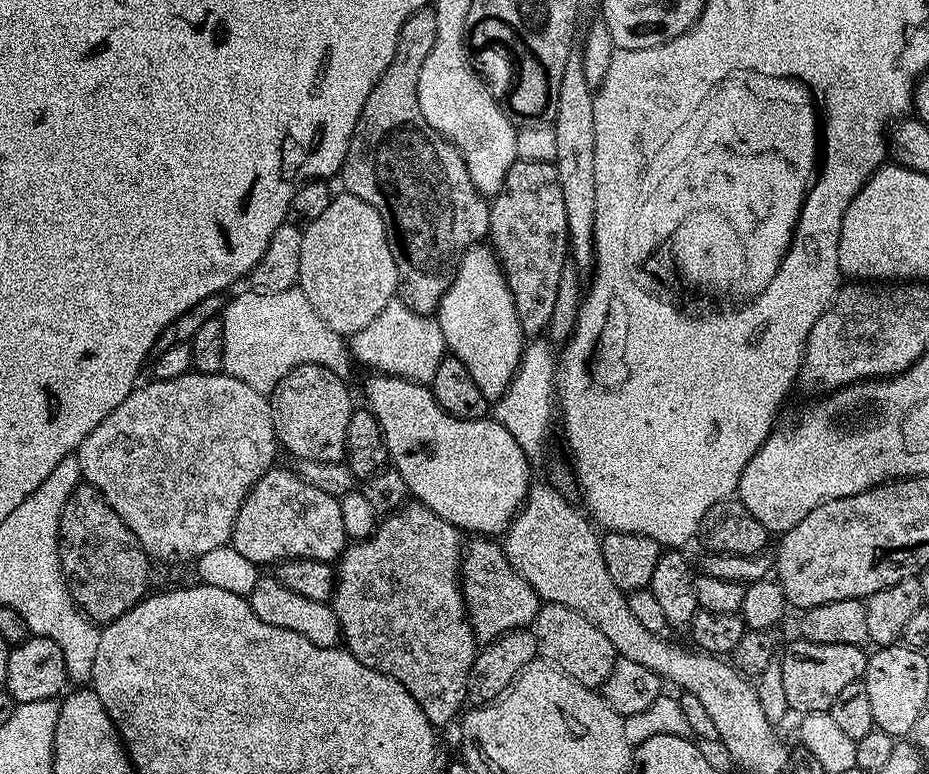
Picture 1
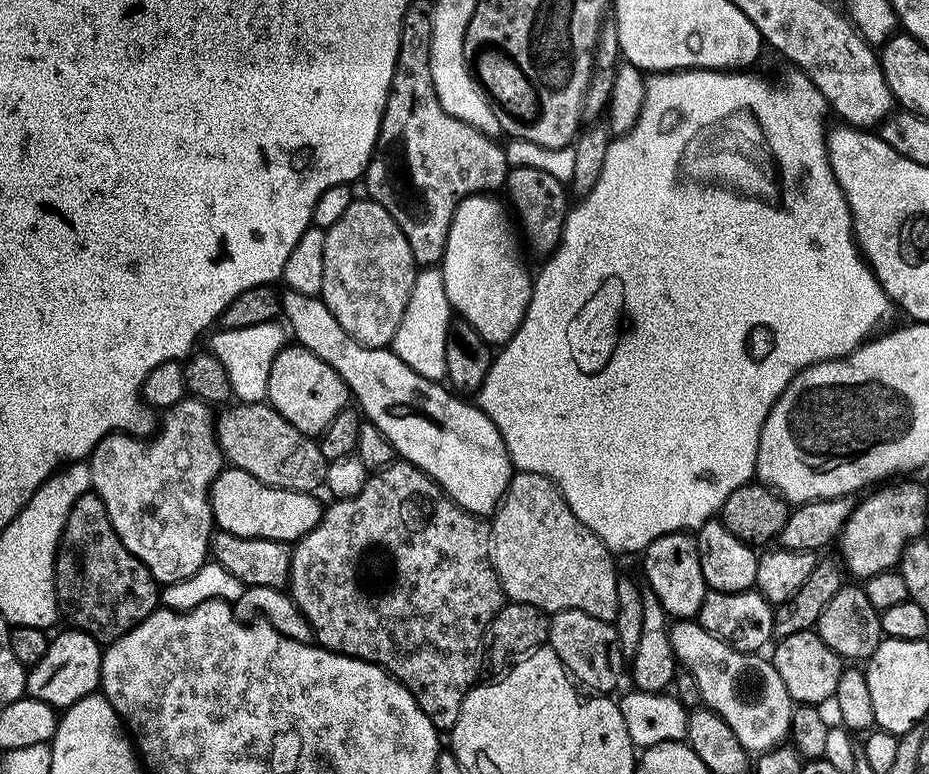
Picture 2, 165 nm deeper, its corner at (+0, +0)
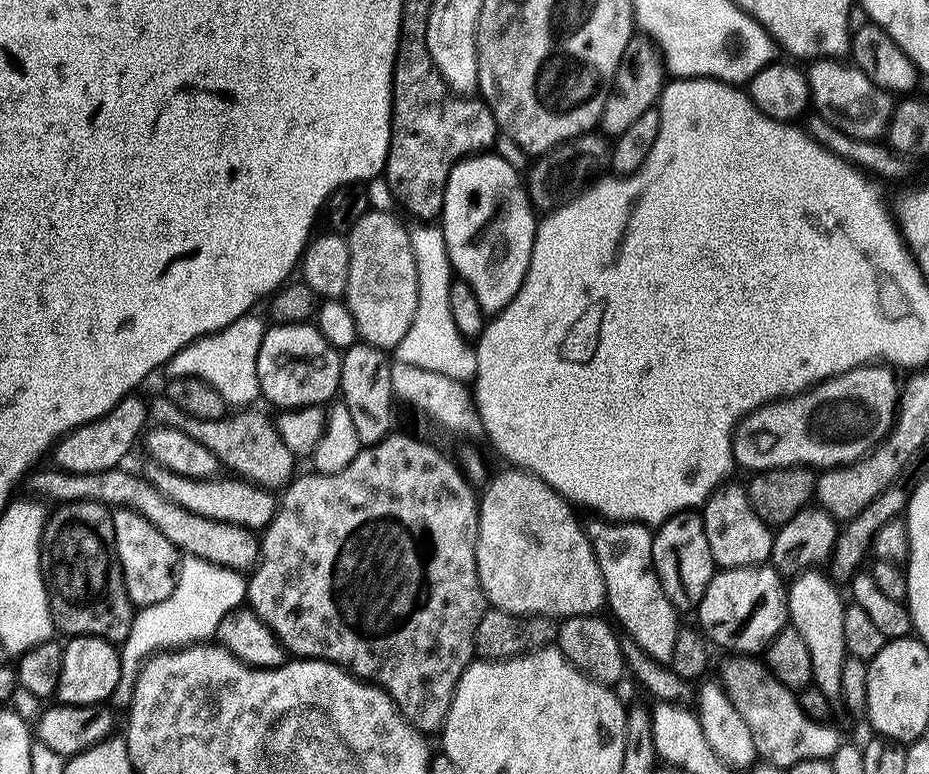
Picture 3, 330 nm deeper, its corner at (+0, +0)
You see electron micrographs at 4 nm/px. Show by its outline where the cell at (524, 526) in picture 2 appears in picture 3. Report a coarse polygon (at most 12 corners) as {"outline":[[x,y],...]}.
{"outline":[[523,468],[482,492],[485,601],[595,616],[608,591],[573,505]]}

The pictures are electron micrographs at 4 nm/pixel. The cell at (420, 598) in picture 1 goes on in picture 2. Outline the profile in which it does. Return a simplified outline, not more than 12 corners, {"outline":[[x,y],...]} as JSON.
{"outline":[[393,459],[295,541],[315,643],[458,722],[492,530]]}

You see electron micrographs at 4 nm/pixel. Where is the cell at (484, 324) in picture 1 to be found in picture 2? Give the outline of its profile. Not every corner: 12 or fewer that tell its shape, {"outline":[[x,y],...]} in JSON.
{"outline":[[460,201],[442,271],[490,346],[518,330],[533,277],[509,209]]}

